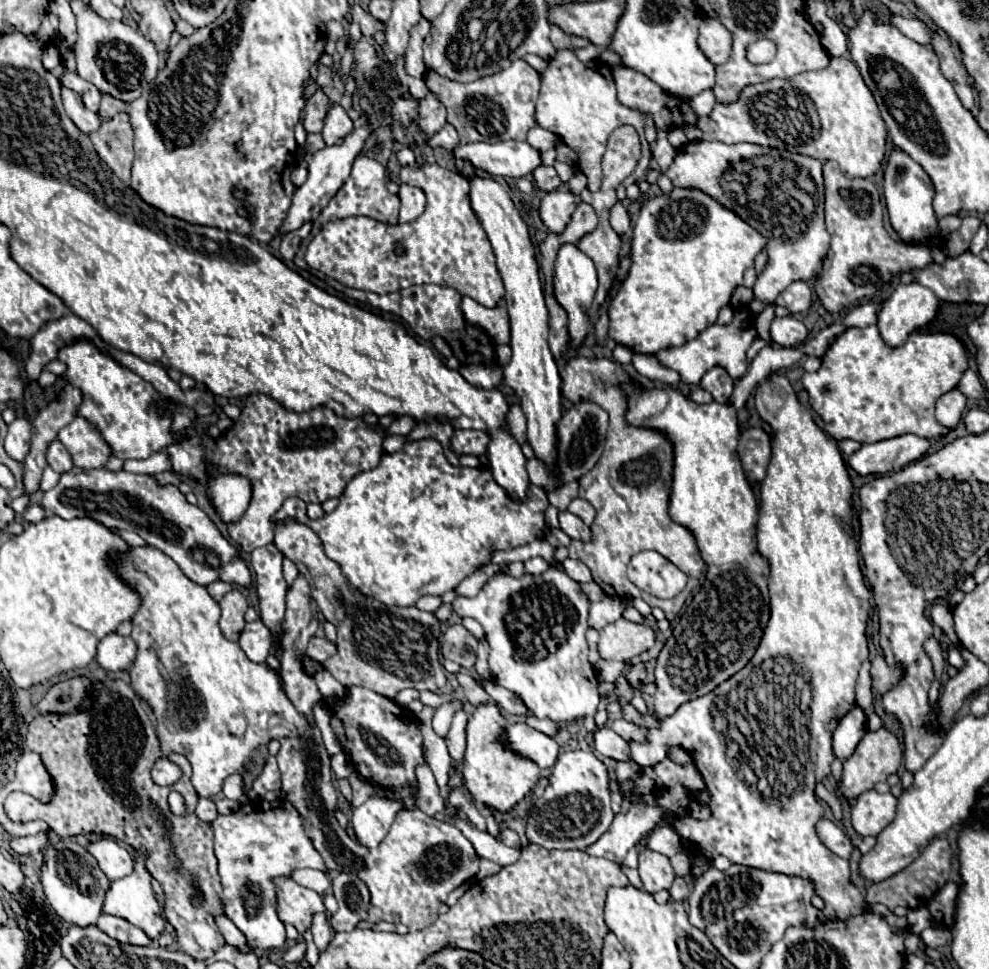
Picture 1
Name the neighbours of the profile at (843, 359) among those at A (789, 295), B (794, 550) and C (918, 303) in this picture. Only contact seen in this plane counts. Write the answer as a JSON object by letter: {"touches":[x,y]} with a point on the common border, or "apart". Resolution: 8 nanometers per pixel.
{"A":"apart","B":{"touches":[829,435]},"C":{"touches":[889,344]}}

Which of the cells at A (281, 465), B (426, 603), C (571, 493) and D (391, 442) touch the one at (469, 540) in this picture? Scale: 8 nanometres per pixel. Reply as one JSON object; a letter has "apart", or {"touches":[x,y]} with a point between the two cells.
{"A":{"touches":[359,472]},"B":{"touches":[426,594]},"C":{"touches":[547,498]},"D":{"touches":[397,450]}}

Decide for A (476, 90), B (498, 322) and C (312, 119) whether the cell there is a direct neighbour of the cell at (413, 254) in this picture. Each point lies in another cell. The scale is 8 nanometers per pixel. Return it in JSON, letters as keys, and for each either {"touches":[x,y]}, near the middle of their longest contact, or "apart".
{"A":"apart","B":{"touches":[480,303]},"C":"apart"}

